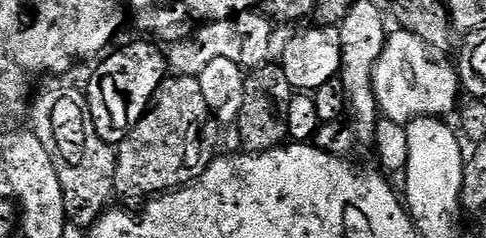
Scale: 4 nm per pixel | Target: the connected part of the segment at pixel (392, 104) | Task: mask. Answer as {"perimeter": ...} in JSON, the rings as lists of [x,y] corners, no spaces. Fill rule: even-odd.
{"perimeter":[[[403,30],[391,33],[382,52],[382,58],[378,58],[376,69],[372,75],[372,88],[376,91],[376,107],[382,113],[383,119],[392,120],[394,123],[407,125],[408,121],[417,116],[447,117],[447,112],[455,113],[461,103],[462,76],[452,64],[444,60],[435,60],[433,49],[428,47],[422,38]]]}

